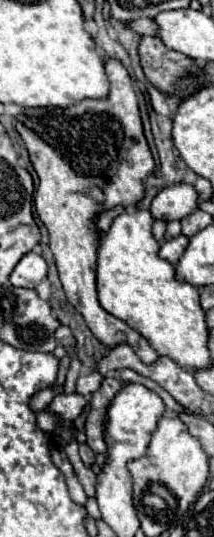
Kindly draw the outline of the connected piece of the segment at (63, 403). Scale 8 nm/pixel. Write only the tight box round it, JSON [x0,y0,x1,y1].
[48,393,86,421]

